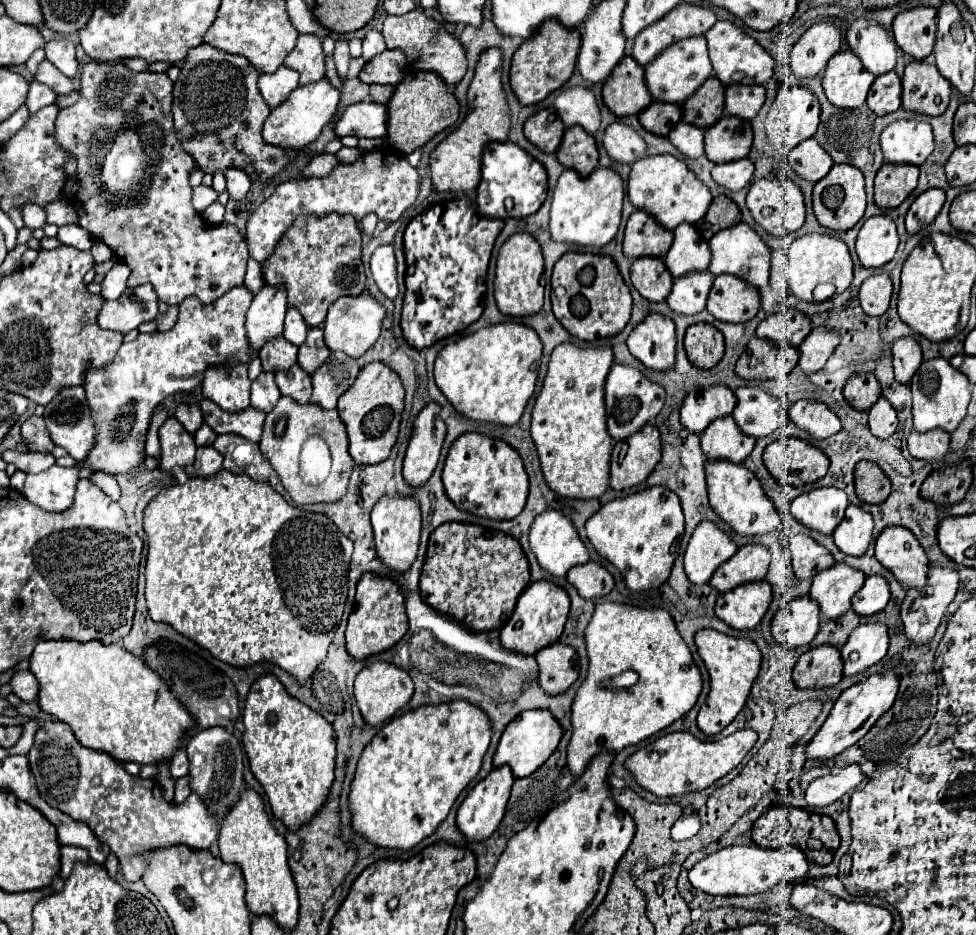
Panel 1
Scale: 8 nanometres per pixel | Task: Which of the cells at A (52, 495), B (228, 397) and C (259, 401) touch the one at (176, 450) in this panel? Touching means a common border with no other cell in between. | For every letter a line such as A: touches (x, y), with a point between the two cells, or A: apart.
A: apart
B: apart
C: apart

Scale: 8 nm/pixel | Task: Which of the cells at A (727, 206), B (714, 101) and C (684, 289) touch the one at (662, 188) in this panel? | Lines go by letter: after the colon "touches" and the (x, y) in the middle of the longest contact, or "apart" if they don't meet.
A: touches (705, 212)
B: apart
C: apart

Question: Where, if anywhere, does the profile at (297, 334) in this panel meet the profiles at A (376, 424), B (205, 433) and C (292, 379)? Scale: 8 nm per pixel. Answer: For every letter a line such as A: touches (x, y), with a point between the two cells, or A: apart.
A: apart
B: apart
C: apart

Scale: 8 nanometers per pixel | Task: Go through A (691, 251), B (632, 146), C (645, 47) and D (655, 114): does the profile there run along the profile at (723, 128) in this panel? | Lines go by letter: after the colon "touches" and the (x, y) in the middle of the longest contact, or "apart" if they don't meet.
A: apart
B: apart
C: apart
D: apart

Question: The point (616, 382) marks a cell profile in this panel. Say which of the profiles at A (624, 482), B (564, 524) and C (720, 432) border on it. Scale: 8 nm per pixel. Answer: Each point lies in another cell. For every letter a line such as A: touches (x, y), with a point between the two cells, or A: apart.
A: touches (639, 430)
B: apart
C: apart

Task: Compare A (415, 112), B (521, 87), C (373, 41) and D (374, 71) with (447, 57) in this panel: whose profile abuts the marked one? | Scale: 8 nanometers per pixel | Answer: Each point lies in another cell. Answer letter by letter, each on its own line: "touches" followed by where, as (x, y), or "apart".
A: touches (435, 73)
B: apart
C: touches (383, 38)
D: touches (403, 53)

